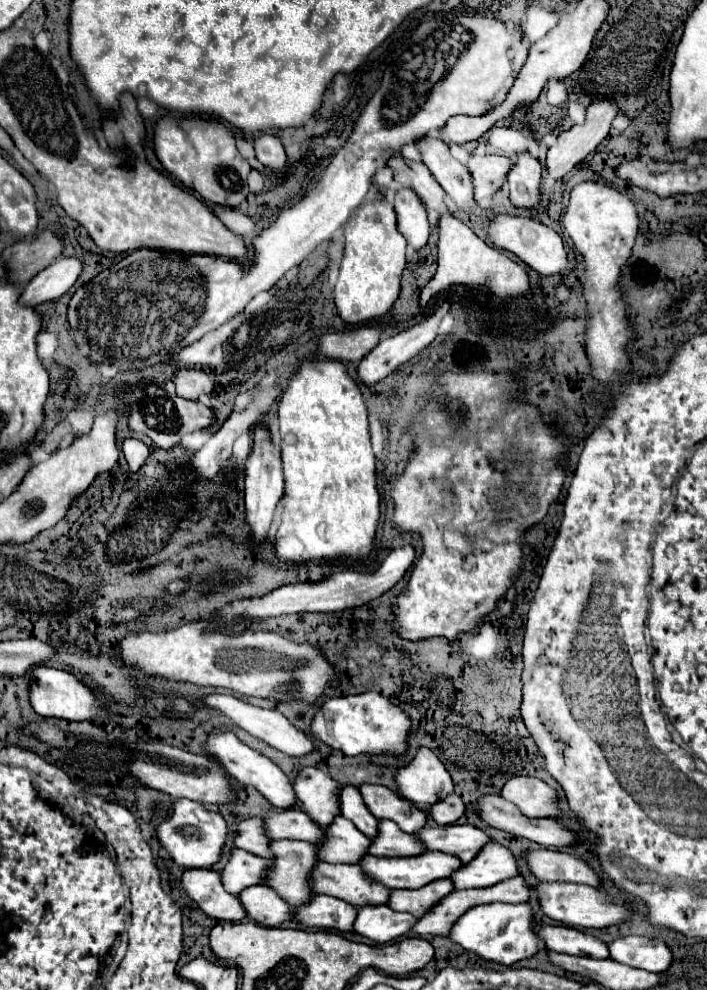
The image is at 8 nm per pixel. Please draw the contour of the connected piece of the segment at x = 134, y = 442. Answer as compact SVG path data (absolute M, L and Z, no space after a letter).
M125 439L123 441L123 455L129 465L129 471L137 473L149 457L149 447L139 439Z

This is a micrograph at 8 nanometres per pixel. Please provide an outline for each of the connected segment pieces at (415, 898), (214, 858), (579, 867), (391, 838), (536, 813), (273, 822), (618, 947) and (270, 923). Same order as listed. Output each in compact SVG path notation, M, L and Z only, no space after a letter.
M439 879L429 883L427 887L421 889L395 889L391 891L391 899L389 899L389 907L395 911L407 911L415 917L423 915L423 911L427 911L427 907L439 903L439 899L443 899L443 895L451 893L455 887L451 883L451 879Z
M177 799L173 807L173 815L165 817L159 823L157 837L177 865L187 867L187 869L211 867L219 861L223 853L223 847L227 841L227 823L219 813L205 809L203 803L189 801L189 799Z
M537 849L527 853L527 865L541 881L565 881L565 883L583 883L589 887L599 887L599 875L579 857L569 853Z
M387 819L379 823L379 835L369 847L369 853L375 857L415 857L425 851L427 849L423 847L423 843L415 839L415 833L409 835Z
M513 777L501 789L501 797L515 803L529 817L559 817L559 795L547 783L533 777Z
M275 809L263 817L271 839L299 839L307 843L323 843L323 827L319 827L301 809Z
M629 935L613 941L609 951L615 961L653 973L663 973L671 965L671 949L659 939Z
M247 887L239 893L239 899L247 911L247 917L265 927L279 927L285 921L295 919L295 909L269 887Z

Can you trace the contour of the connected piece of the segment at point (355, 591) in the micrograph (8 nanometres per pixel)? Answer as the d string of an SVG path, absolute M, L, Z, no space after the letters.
M407 545L407 547L399 547L399 549L391 551L389 557L373 573L359 573L359 571L349 569L349 571L335 573L335 575L331 575L325 581L283 585L283 587L277 587L275 591L263 595L263 597L233 601L233 603L229 603L229 605L225 605L221 609L223 623L229 625L239 615L267 619L267 617L279 617L279 615L291 615L291 613L303 613L303 611L331 611L333 613L333 611L343 611L343 609L349 609L349 607L363 605L363 603L383 595L393 585L397 585L403 579L405 571L413 565L413 559L415 559L415 549L411 545Z

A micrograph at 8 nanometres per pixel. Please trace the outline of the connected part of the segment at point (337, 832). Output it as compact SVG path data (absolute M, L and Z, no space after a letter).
M335 817L333 825L325 829L327 841L323 845L317 845L319 859L327 863L349 863L357 865L359 859L367 853L367 839L355 825L343 817Z

